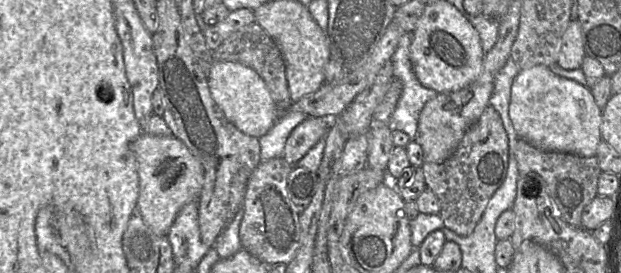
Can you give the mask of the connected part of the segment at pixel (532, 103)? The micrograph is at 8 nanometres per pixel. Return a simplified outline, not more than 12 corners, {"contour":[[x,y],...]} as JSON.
{"contour":[[549,66],[520,70],[509,117],[544,152],[596,156],[590,88]]}

